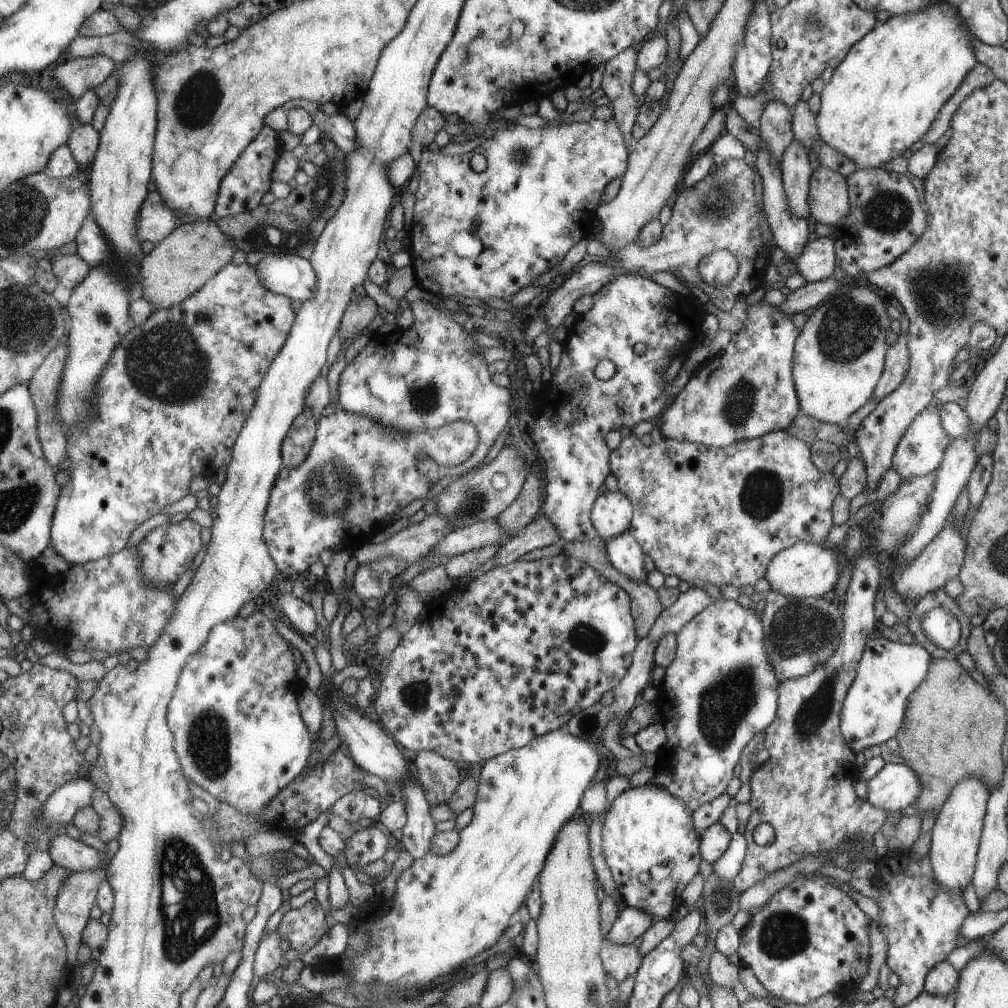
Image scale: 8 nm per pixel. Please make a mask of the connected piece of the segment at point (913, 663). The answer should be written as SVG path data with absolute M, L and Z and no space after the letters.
M883 636L868 640L863 651L864 656L856 666L856 678L840 710L842 737L855 753L880 745L897 732L904 717L907 697L923 680L932 662L930 654L923 647L892 642Z

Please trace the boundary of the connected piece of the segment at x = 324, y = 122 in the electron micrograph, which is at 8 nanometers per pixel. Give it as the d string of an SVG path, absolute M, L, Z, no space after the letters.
M318 108L312 116L312 124L326 134L344 155L360 147L354 137L352 121L337 112L326 115Z

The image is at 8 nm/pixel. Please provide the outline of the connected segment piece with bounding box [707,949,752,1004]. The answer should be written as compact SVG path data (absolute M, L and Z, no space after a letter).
M717 949L709 954L710 959L707 964L707 974L713 985L728 988L738 1000L739 1004L752 997L737 977L738 968L735 967L726 956L723 956Z

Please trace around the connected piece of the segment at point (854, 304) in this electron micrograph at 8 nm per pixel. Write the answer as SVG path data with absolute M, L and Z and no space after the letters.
M855 284L843 293L833 294L807 318L795 340L792 360L792 379L800 410L805 414L824 423L841 425L852 412L870 400L884 372L884 356L888 350L885 334L890 330L891 318L885 314L885 305L867 285Z

